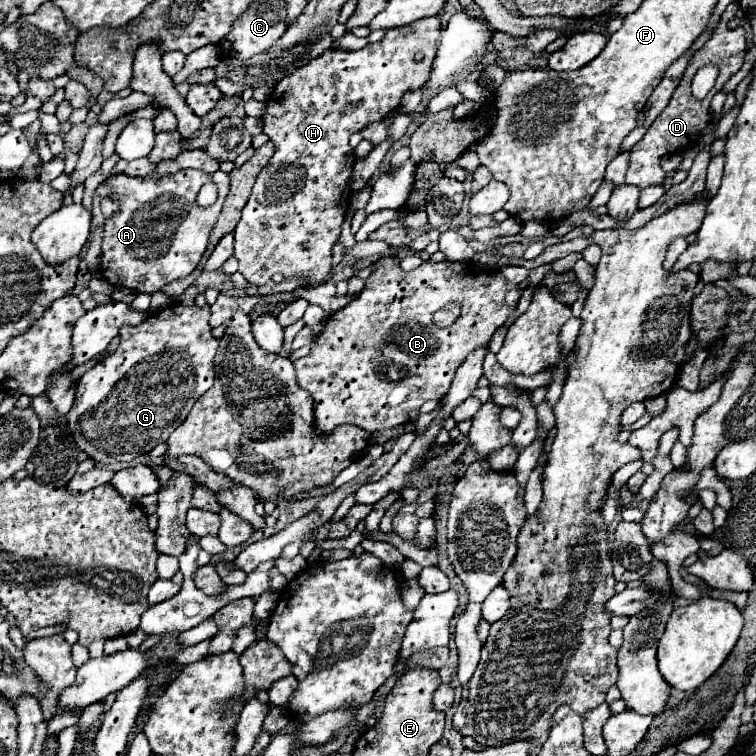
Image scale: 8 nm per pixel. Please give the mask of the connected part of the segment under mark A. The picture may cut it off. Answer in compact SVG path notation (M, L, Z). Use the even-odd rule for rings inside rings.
M182 169L176 175L166 175L156 181L120 173L104 183L114 189L110 197L120 201L120 213L104 225L100 271L114 287L128 287L136 293L156 293L162 291L166 283L182 279L198 267L212 225L228 195L230 177L224 171L208 175L196 169ZM208 179L218 185L218 199L208 207L200 207L196 195Z

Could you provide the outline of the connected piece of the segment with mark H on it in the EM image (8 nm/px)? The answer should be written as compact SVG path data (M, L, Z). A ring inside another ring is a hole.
M427 17L416 21L416 25L390 29L382 41L370 43L360 51L328 49L296 73L278 81L262 115L262 131L274 143L274 157L260 171L252 195L234 229L234 257L240 263L238 271L248 283L264 285L274 273L282 273L284 277L308 275L308 287L316 287L332 273L332 247L340 237L340 227L348 209L348 179L356 161L348 139L370 123L386 119L388 113L394 113L400 107L402 95L408 89L418 89L428 81L442 27L444 23L440 17ZM416 53L424 53L424 59L416 61Z

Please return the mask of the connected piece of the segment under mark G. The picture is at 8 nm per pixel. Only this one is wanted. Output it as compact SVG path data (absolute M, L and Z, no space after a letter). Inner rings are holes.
M170 305L144 319L140 325L124 325L120 329L120 347L86 371L76 387L76 399L68 413L68 427L80 451L86 451L88 457L100 465L130 463L152 451L158 443L168 441L170 433L184 421L196 399L214 383L214 353L218 349L218 339L212 335L208 319L210 305Z

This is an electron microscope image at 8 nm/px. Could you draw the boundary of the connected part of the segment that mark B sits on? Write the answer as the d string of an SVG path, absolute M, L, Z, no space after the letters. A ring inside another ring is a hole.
M392 253L382 255L374 263L374 271L370 273L362 293L346 307L330 315L310 353L293 362L296 383L306 389L314 399L314 417L318 423L318 433L328 435L344 423L356 425L368 433L376 433L382 429L392 429L396 425L416 421L418 411L426 401L440 401L448 393L452 377L466 359L466 355L490 341L494 331L506 323L510 311L518 305L520 297L520 285L508 283L498 271L480 269L478 265L468 261L424 261L420 267L406 273L400 269L400 263ZM450 301L462 303L462 313L454 325L440 329L432 323L432 315L438 307L444 307Z

